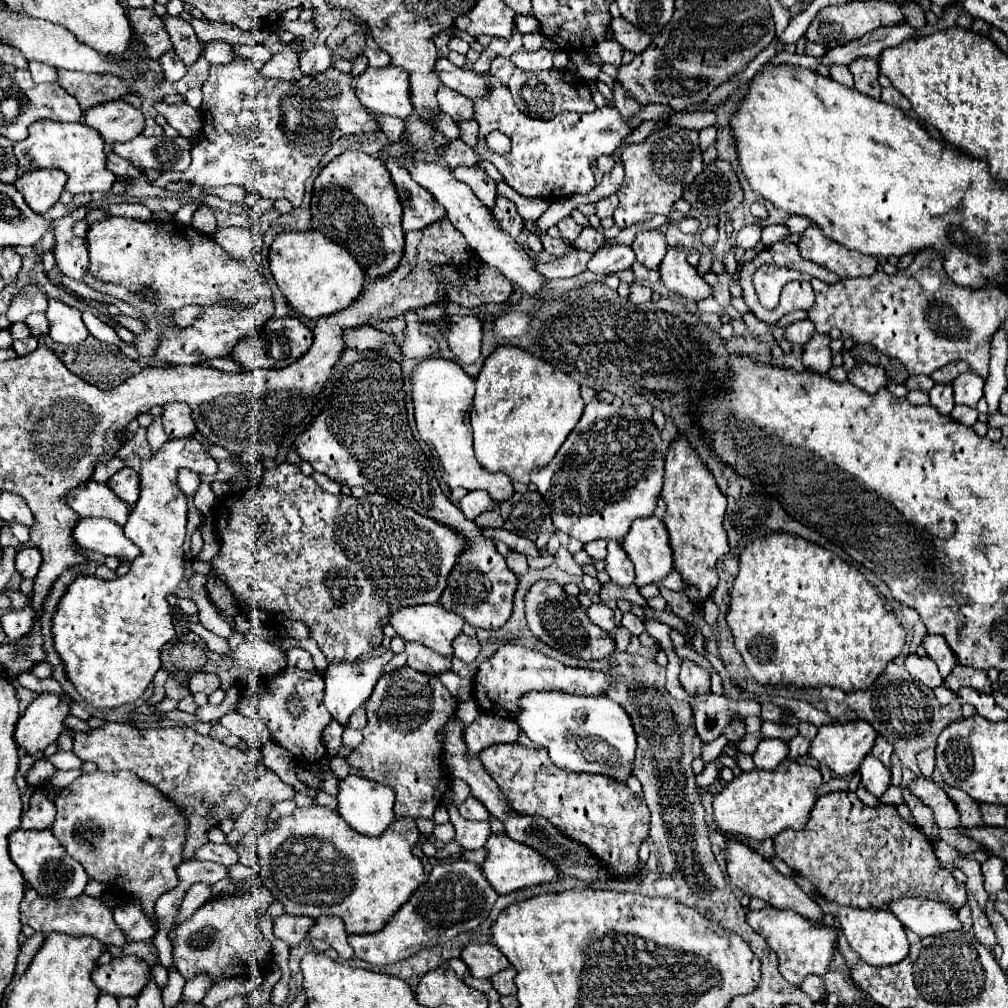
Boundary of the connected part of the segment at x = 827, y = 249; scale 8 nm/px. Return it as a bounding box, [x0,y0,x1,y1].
[798,225,878,279]

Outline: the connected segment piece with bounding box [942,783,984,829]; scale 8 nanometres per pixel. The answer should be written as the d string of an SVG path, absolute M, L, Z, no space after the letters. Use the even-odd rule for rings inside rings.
M942 783L942 787L944 787L944 791L948 793L948 797L954 799L954 803L958 805L958 811L960 811L960 823L962 823L964 827L972 829L972 827L984 825L984 821L980 819L978 803L976 803L972 797L964 795L964 791L958 791L956 787L948 787L946 783Z

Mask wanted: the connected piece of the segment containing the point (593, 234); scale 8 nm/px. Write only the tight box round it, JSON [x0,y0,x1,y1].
[574,227,604,253]

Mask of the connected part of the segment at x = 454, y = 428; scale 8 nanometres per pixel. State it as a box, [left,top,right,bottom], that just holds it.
[412,357,514,503]

